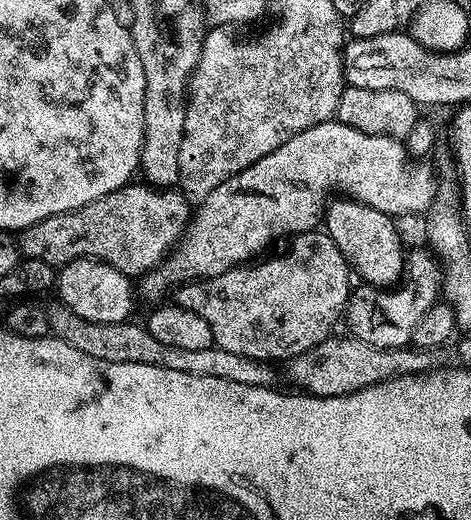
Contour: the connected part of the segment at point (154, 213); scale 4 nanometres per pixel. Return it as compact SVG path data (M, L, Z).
M144 182L136 183L129 183L118 192L91 200L81 208L62 214L50 214L50 218L42 218L42 222L34 222L30 227L23 229L18 236L21 257L53 266L63 266L71 260L77 260L79 256L90 256L94 260L104 260L114 265L129 278L134 278L134 275L148 267L151 269L180 238L190 219L190 204L179 191L161 190Z

